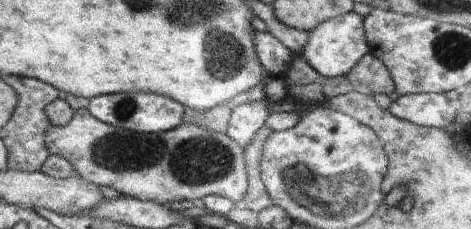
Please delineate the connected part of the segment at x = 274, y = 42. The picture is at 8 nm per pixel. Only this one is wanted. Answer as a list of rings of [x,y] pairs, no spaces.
[[[257,31],[254,43],[259,61],[265,71],[276,77],[285,75],[288,67],[292,65],[295,54],[269,32]]]

